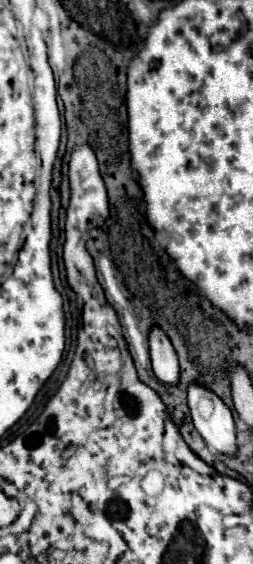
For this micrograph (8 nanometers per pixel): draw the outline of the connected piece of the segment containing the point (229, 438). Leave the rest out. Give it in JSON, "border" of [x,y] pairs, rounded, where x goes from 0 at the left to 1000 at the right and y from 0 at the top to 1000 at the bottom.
{"border":[[[747,681],[739,709],[763,752],[818,791],[850,798],[842,805],[929,805],[929,752],[897,716],[866,702],[842,702],[826,688],[794,688],[794,681]]]}

